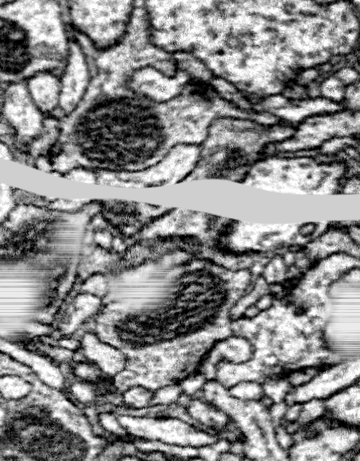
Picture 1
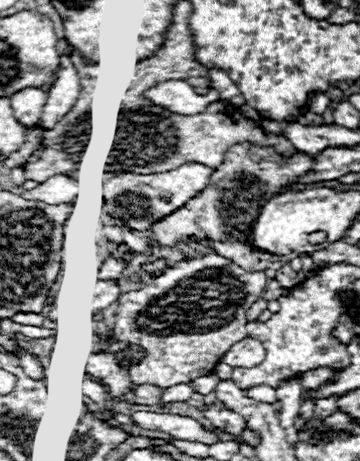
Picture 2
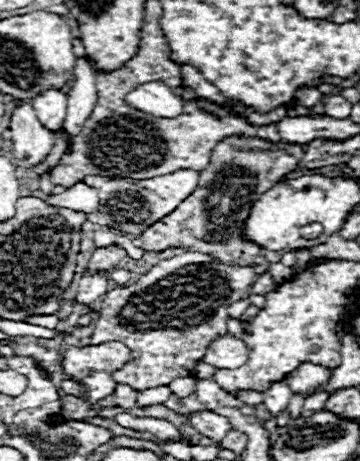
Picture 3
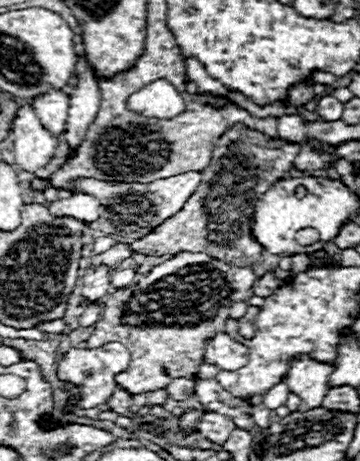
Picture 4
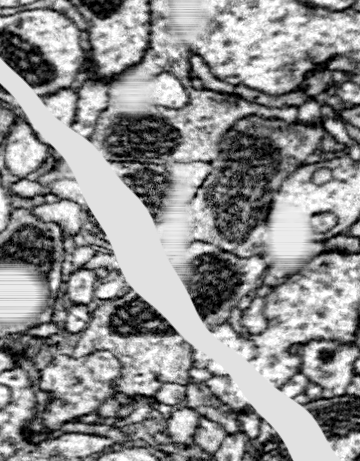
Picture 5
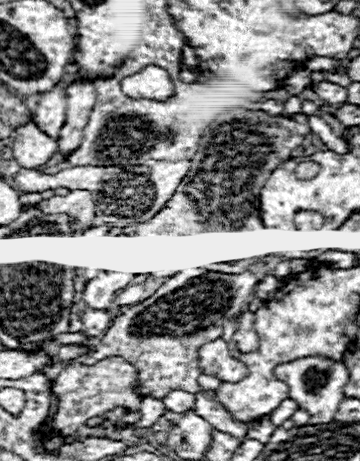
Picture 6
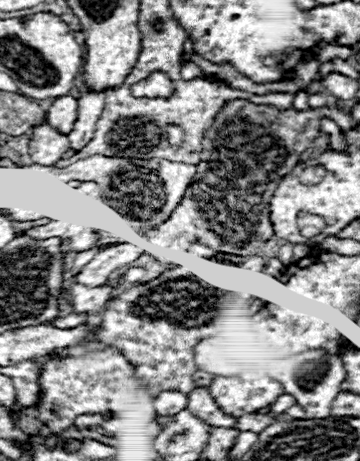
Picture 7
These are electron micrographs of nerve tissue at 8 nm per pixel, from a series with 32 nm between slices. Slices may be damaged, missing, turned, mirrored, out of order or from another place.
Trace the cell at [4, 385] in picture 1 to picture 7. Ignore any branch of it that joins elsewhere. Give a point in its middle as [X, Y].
[1, 388]

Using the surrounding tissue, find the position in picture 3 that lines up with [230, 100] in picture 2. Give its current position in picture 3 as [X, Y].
[207, 99]

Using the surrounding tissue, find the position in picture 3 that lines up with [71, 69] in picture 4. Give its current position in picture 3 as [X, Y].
[70, 71]

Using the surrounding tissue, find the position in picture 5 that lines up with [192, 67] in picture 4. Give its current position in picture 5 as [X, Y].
[196, 66]

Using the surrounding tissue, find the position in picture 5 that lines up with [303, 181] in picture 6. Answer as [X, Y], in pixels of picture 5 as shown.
[318, 185]

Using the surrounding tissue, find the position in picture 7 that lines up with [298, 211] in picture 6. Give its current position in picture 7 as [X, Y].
[302, 216]

